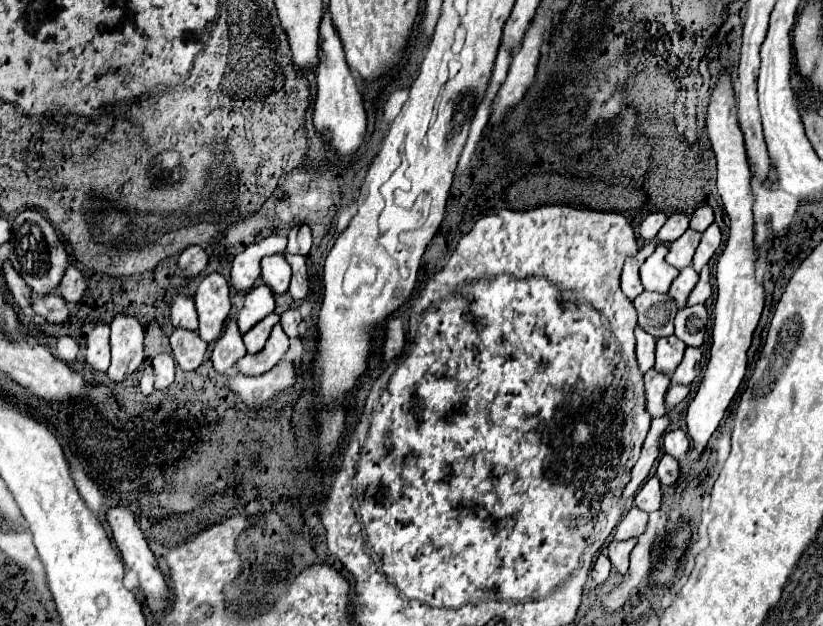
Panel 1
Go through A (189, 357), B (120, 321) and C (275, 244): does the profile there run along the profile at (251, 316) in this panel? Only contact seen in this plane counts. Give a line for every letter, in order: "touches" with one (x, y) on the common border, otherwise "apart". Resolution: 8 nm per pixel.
A: apart
B: apart
C: touches (251, 288)

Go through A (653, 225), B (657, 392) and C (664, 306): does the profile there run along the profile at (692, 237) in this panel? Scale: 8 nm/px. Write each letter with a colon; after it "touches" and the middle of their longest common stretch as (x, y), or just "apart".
A: apart
B: apart
C: apart

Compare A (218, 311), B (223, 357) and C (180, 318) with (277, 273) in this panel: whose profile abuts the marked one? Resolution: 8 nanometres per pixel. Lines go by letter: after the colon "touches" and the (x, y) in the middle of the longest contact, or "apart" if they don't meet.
A: apart
B: apart
C: apart

